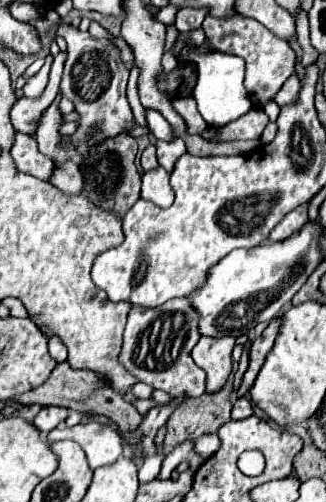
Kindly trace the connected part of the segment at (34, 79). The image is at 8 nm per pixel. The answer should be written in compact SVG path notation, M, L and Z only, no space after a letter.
M52 54L46 56L46 64L42 66L37 74L26 79L26 83L22 88L26 98L40 98L42 96L42 92L48 84L50 66L52 66Z

